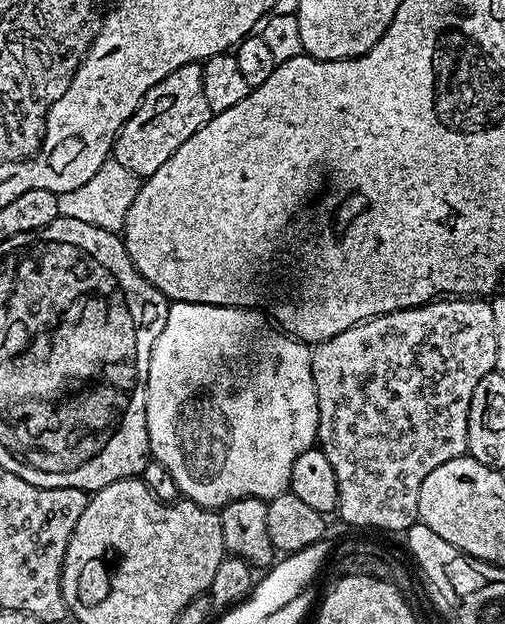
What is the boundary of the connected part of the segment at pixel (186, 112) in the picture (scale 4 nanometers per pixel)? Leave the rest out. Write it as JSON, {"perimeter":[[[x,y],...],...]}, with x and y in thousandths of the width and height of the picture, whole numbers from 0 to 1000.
{"perimeter":[[[372,101],[347,117],[323,123],[275,162],[267,181],[236,207],[232,224],[224,228],[220,252],[244,264],[244,271],[259,271],[273,284],[307,277],[323,258],[378,220],[412,194],[416,188],[410,155],[402,155],[402,117],[398,101]]]}

